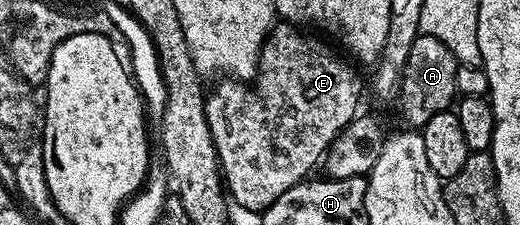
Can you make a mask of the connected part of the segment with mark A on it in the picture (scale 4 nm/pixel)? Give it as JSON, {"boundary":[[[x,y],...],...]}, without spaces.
{"boundary":[[[419,34],[418,39],[412,45],[412,53],[408,57],[408,65],[404,65],[402,83],[398,87],[396,104],[398,111],[407,128],[420,129],[436,113],[451,110],[455,106],[458,86],[456,85],[456,73],[460,64],[458,58],[450,52],[448,45],[436,41],[436,37],[428,37]]]}

